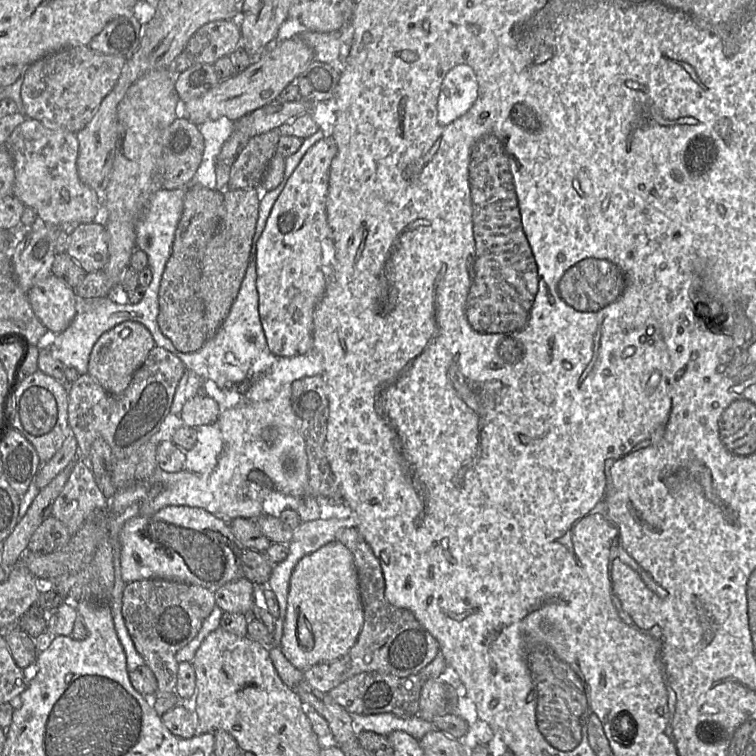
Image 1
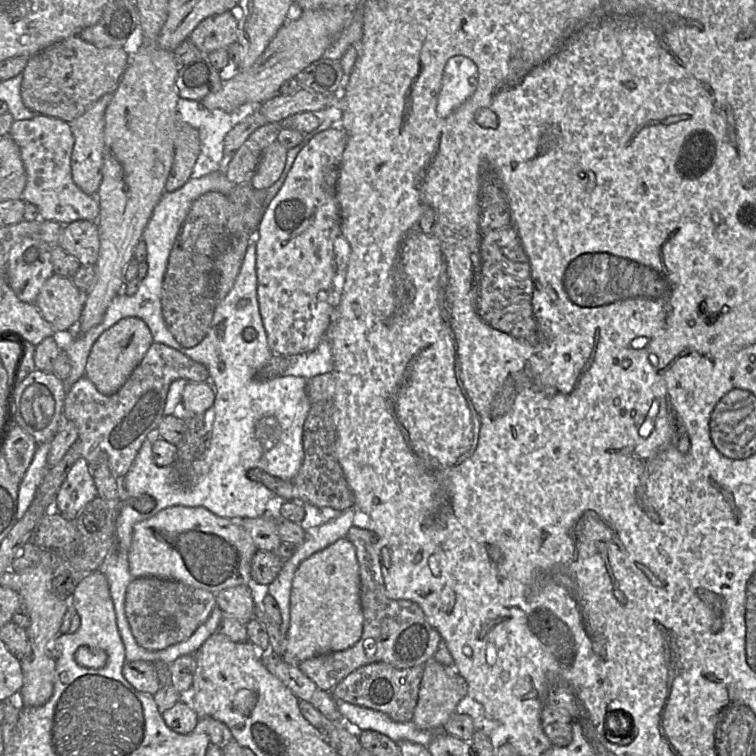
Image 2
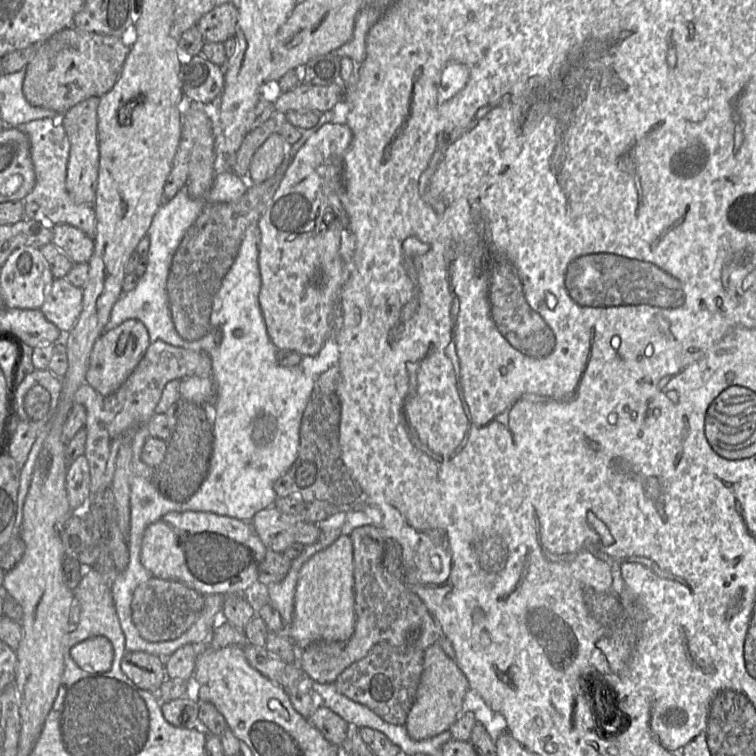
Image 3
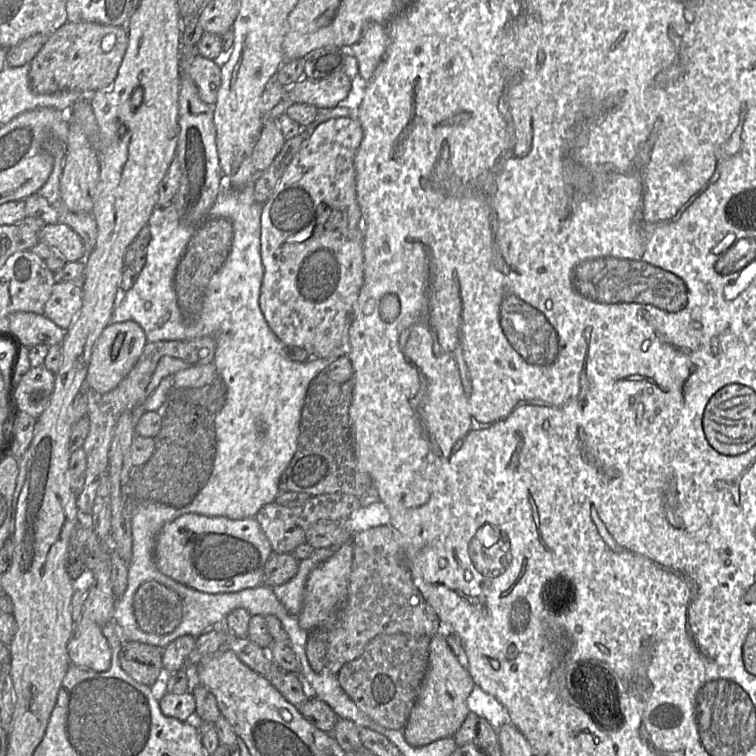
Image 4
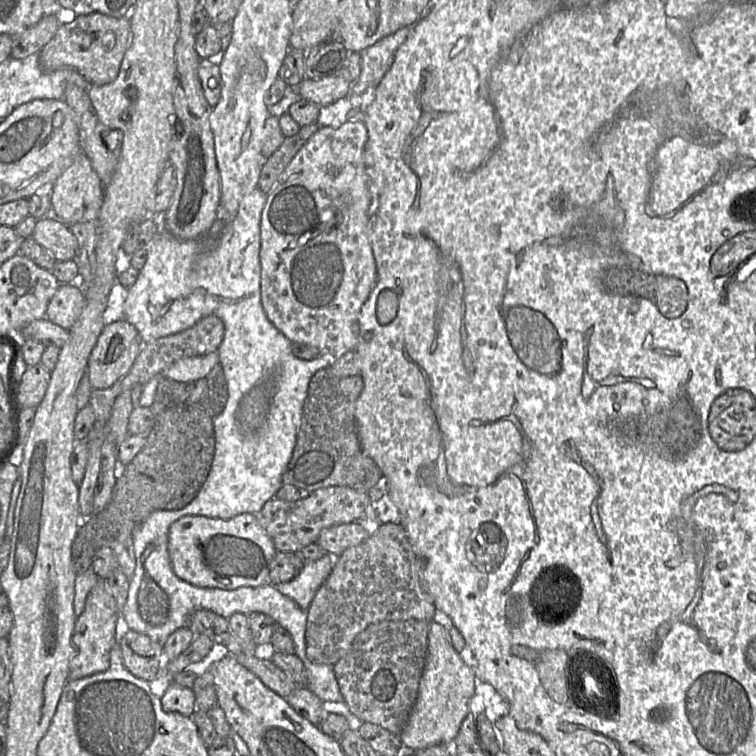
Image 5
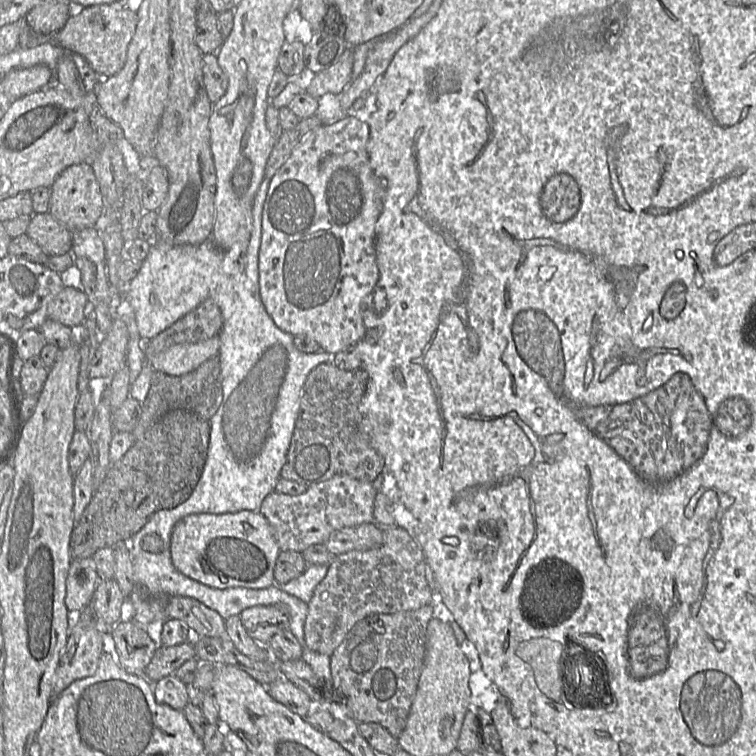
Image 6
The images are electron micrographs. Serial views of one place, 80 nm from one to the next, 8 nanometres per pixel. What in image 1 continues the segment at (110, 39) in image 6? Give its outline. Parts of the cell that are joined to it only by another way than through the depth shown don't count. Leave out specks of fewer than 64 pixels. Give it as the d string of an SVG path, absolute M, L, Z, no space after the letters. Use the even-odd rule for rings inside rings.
M88 45L67 46L45 55L24 68L21 98L25 117L77 133L91 121L126 62L124 57L99 53Z

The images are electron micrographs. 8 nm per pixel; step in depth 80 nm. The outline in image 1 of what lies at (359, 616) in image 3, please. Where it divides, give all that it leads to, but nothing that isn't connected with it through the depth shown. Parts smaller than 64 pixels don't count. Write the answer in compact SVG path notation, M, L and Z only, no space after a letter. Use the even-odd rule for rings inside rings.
M356 527L339 529L335 540L346 546L353 555L363 605L363 626L356 643L344 656L308 668L303 672L304 680L314 689L328 693L347 679L363 672L396 677L418 674L438 655L438 642L409 610L393 606L386 600L379 560Z

